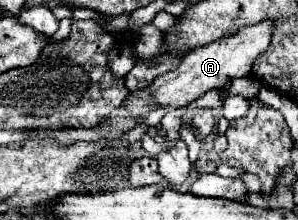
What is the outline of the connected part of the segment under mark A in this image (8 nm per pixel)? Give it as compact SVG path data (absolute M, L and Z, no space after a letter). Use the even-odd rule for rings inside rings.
M265 19L263 23L251 25L251 27L243 27L243 31L237 31L233 35L227 35L223 39L217 39L213 43L207 43L199 49L193 49L185 55L185 59L181 61L181 65L173 71L167 71L163 75L159 75L149 87L133 91L125 103L119 107L119 111L111 113L103 123L99 123L93 129L75 129L69 133L59 133L55 137L57 143L75 143L75 141L97 141L101 137L105 139L115 139L121 137L125 131L129 131L131 127L135 127L137 123L145 123L149 127L157 127L159 121L163 119L163 115L169 111L169 107L183 107L191 101L195 101L197 97L201 97L203 93L207 93L209 89L223 89L225 83L229 79L235 77L249 77L251 73L251 65L253 61L267 51L269 43L271 43L271 33L275 29L275 21L273 19Z

